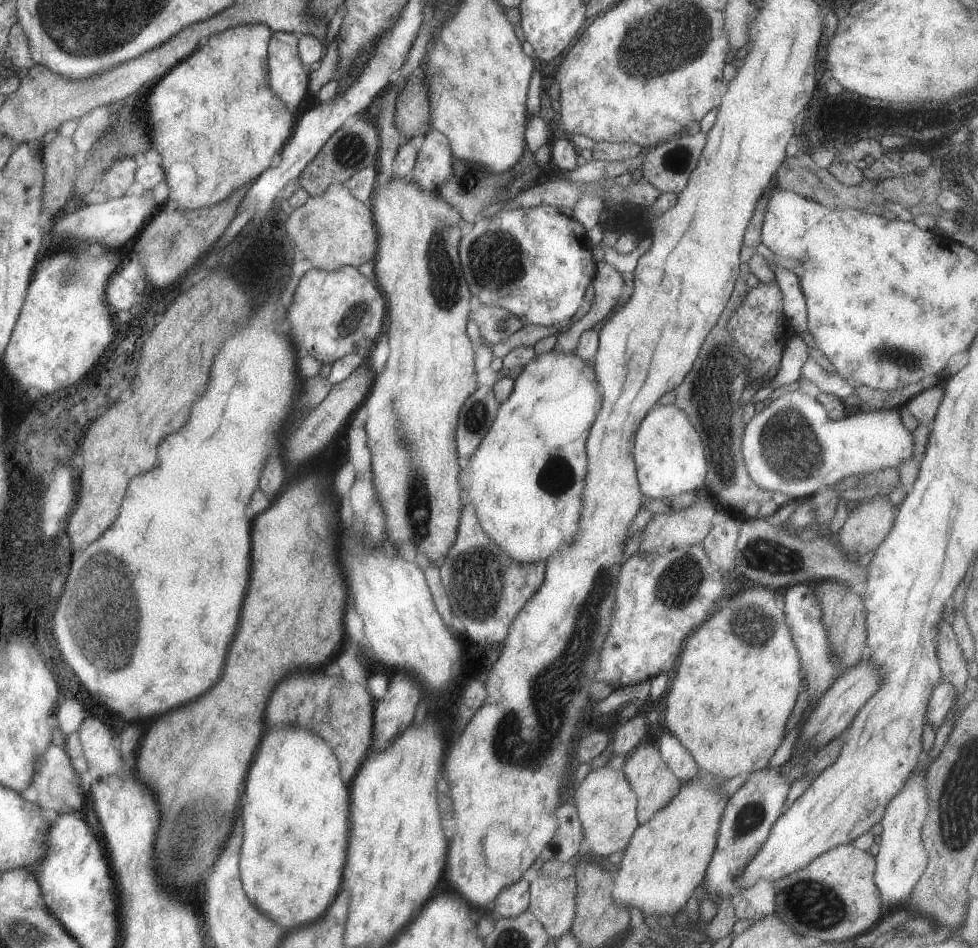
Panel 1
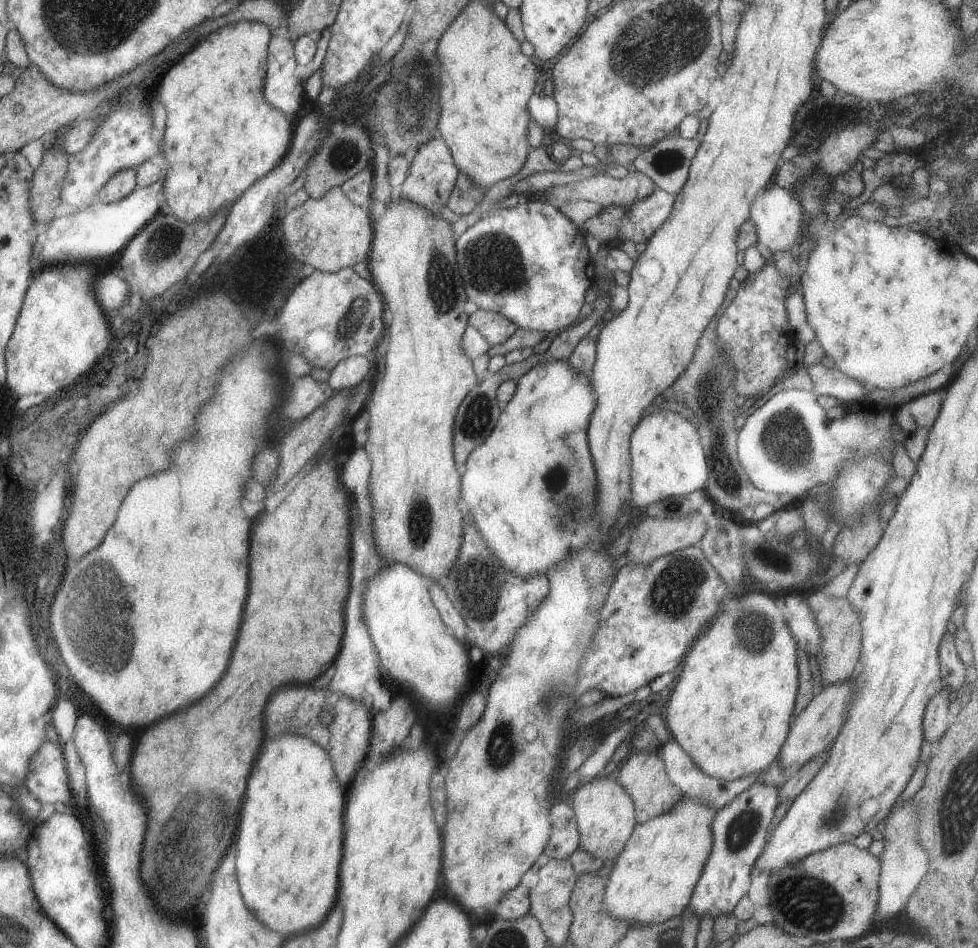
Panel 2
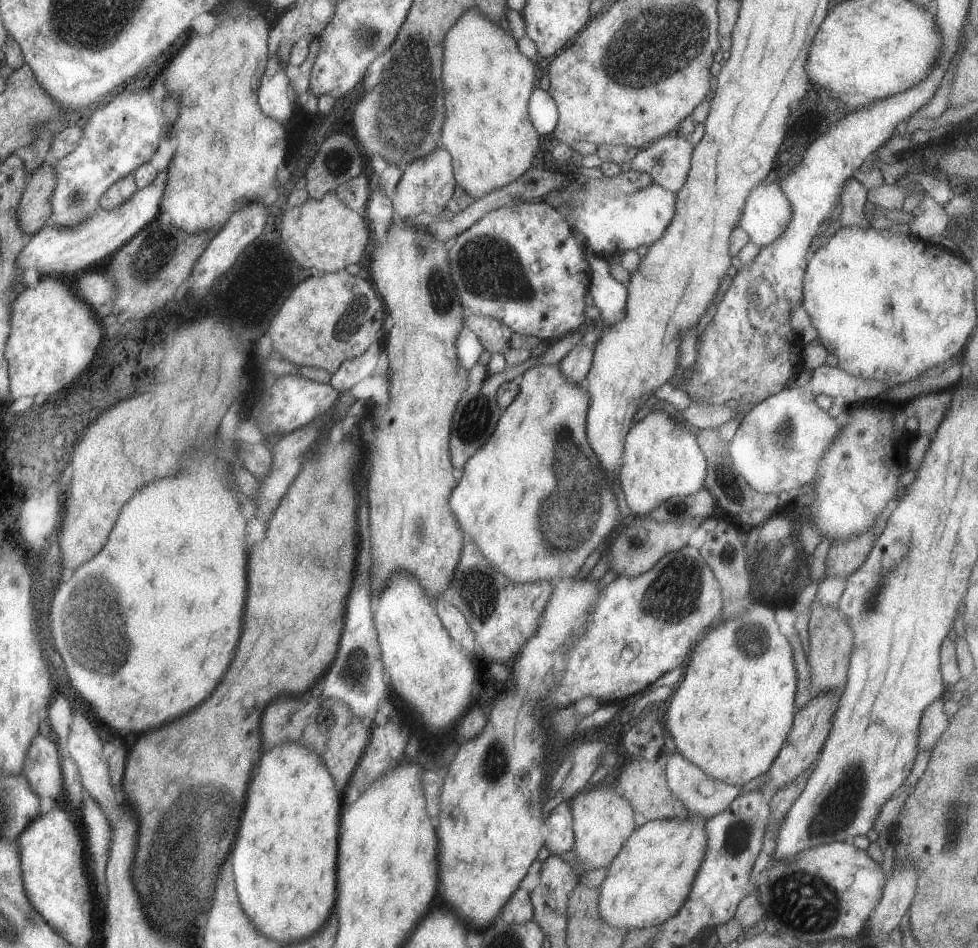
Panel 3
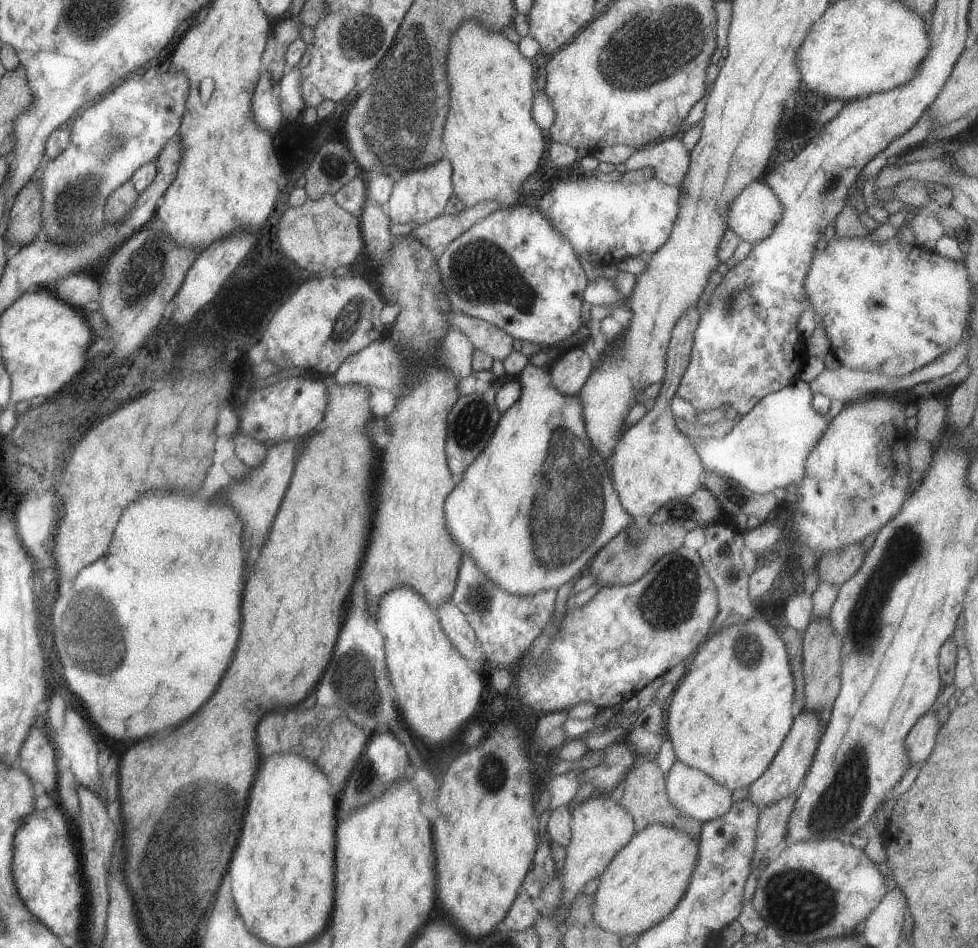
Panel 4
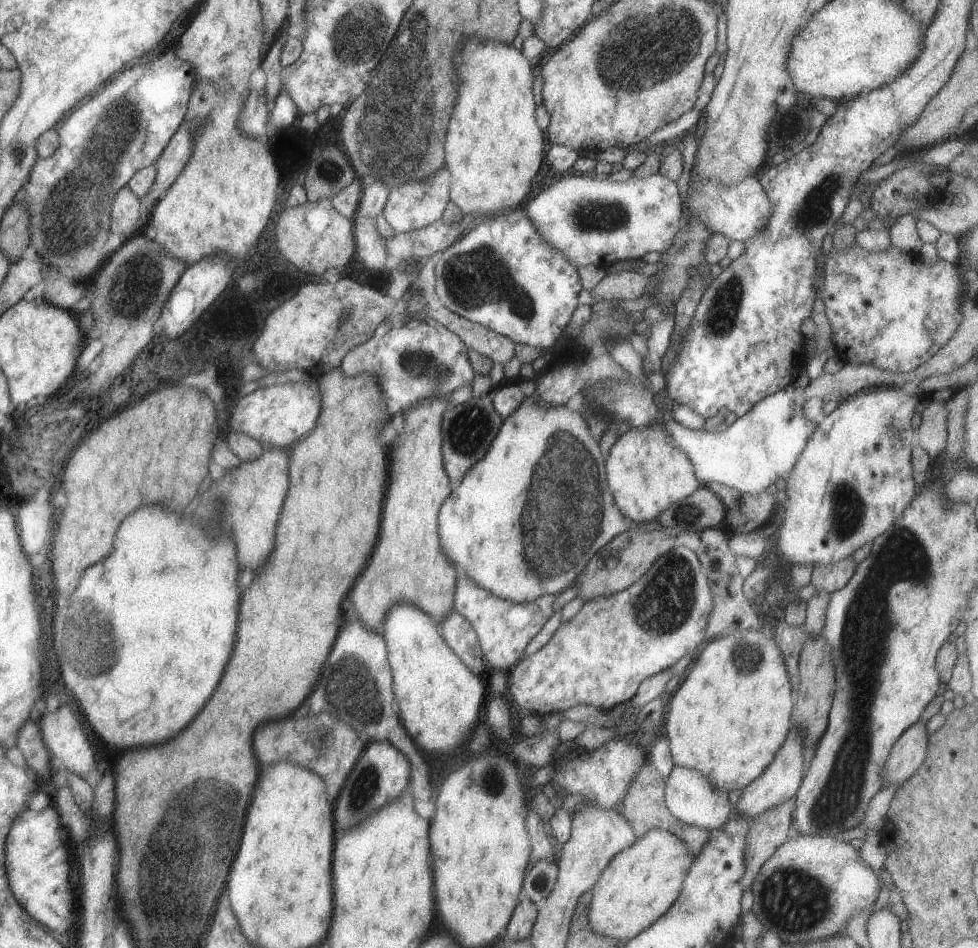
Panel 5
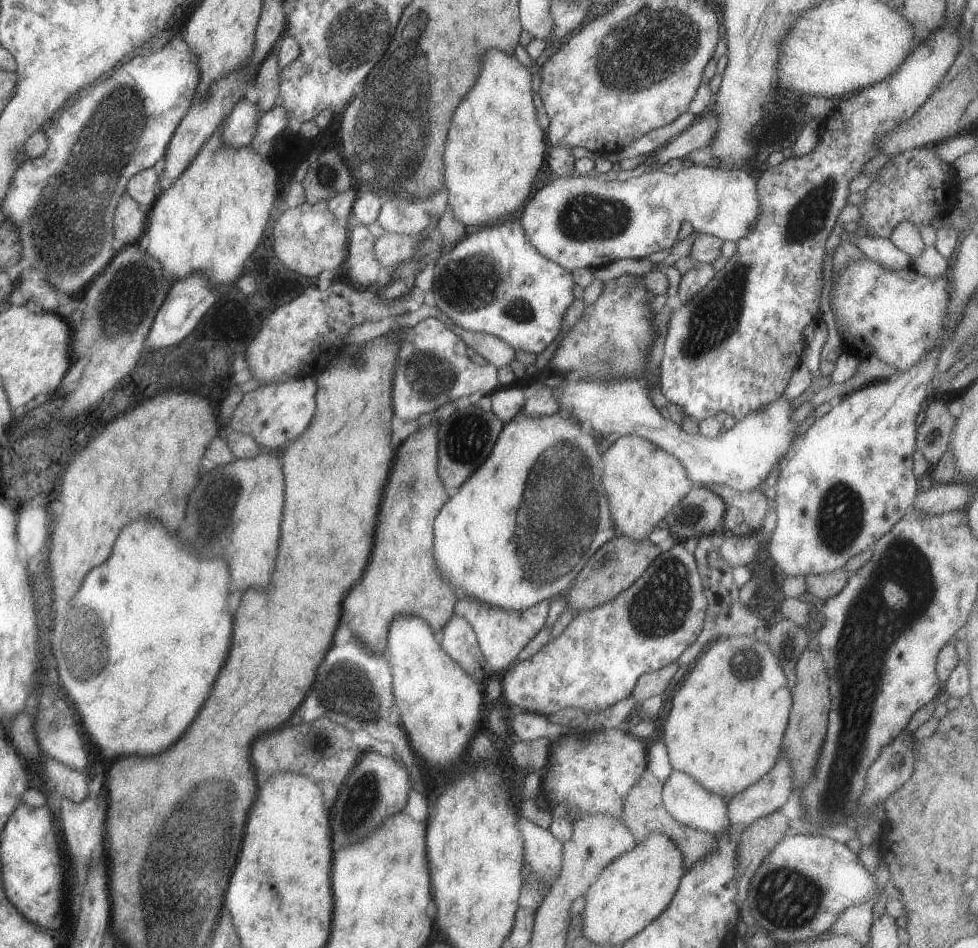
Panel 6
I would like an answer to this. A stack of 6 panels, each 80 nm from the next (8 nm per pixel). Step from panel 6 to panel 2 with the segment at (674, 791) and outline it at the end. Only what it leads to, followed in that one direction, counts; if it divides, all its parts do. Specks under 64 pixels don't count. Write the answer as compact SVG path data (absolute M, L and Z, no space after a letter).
M672 738L664 744L660 744L659 753L664 761L669 779L672 781L674 786L677 786L683 792L683 796L700 799L707 805L714 807L716 810L730 804L730 802L732 802L738 794L740 794L743 790L746 790L746 788L748 788L751 784L754 784L759 775L764 774L771 768L778 766L780 763L780 760L778 760L777 757L772 761L772 764L770 764L766 770L762 770L762 772L754 772L754 774L748 774L748 776L733 781L727 781L704 774L704 772L700 770L700 767L696 766L690 756L686 754L686 751Z

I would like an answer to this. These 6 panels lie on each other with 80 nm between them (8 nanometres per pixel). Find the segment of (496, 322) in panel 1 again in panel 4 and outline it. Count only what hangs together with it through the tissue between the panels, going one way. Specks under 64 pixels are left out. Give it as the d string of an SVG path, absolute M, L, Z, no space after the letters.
M459 310L448 313L449 328L461 330L478 350L483 350L494 360L503 361L512 351L513 336L488 321L468 316Z

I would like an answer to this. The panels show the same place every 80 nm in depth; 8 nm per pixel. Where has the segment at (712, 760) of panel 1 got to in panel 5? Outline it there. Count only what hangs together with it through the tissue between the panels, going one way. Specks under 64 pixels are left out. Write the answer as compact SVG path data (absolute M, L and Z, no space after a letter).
M752 627L751 629L740 629L736 632L731 632L728 636L716 636L716 638L706 641L695 656L694 662L690 663L690 674L686 676L680 688L675 691L672 700L670 700L670 710L666 714L664 728L666 728L666 736L674 764L699 770L721 791L728 793L730 790L738 790L740 788L744 790L747 784L756 780L766 770L766 767L771 764L777 750L785 741L787 734L795 726L795 720L792 716L793 709L795 708L794 695L794 686L791 684L782 651L778 643L773 639L773 636L764 630L764 628L757 629Z

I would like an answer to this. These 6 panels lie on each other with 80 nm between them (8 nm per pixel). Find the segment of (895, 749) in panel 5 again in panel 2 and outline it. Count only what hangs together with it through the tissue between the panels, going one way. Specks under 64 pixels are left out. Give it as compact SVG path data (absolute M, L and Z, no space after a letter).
M944 689L928 702L922 722L923 742L938 743L943 738L946 730L952 725L953 717L949 713L949 705L953 697L953 692Z

